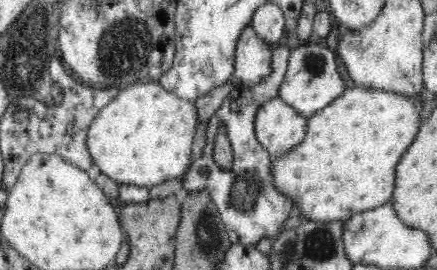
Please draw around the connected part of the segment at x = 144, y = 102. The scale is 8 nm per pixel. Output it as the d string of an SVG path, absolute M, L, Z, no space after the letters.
M138 81L123 88L116 96L89 127L88 144L95 173L104 173L119 184L138 184L147 188L182 176L191 164L190 153L198 121L196 105L192 100L181 99L174 92L166 91L158 81Z

